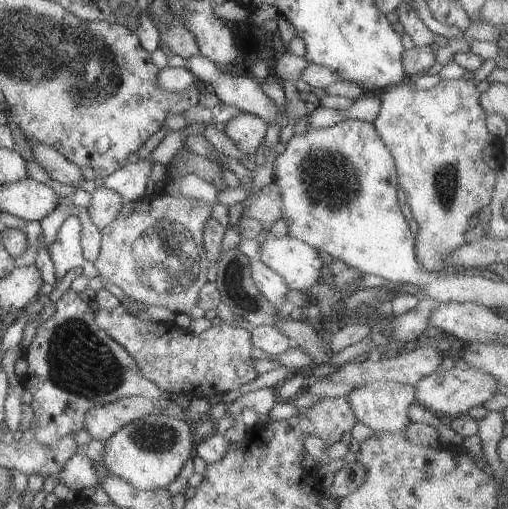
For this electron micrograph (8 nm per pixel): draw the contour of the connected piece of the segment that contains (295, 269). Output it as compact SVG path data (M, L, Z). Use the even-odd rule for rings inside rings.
M289 236L258 238L260 261L274 271L290 290L311 288L319 283L322 263L314 247Z

